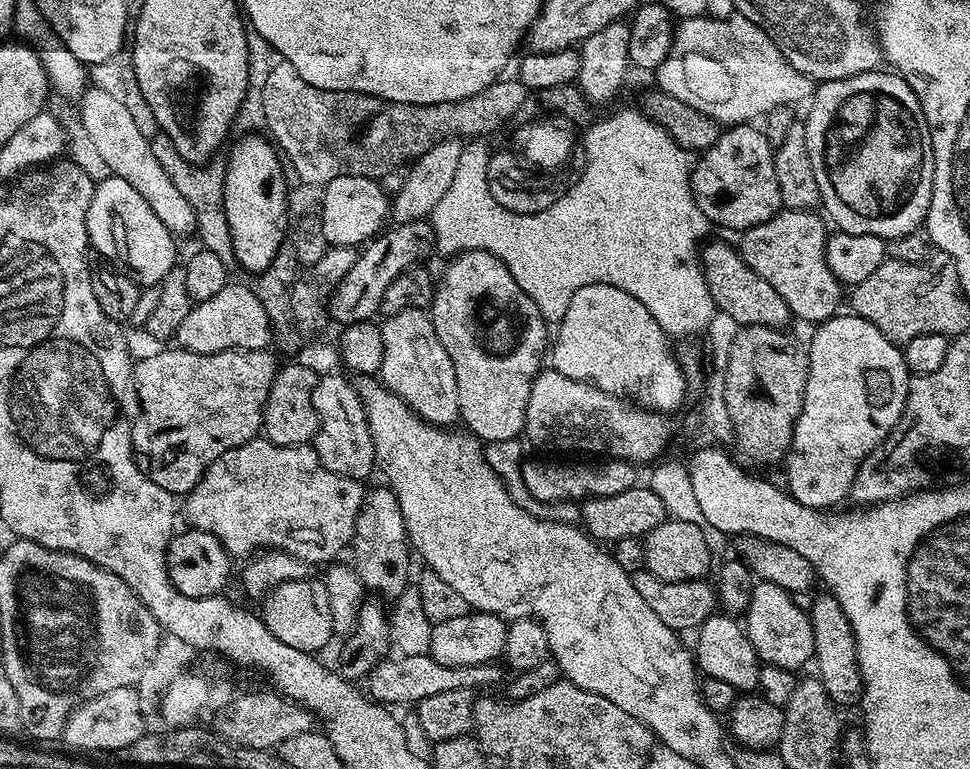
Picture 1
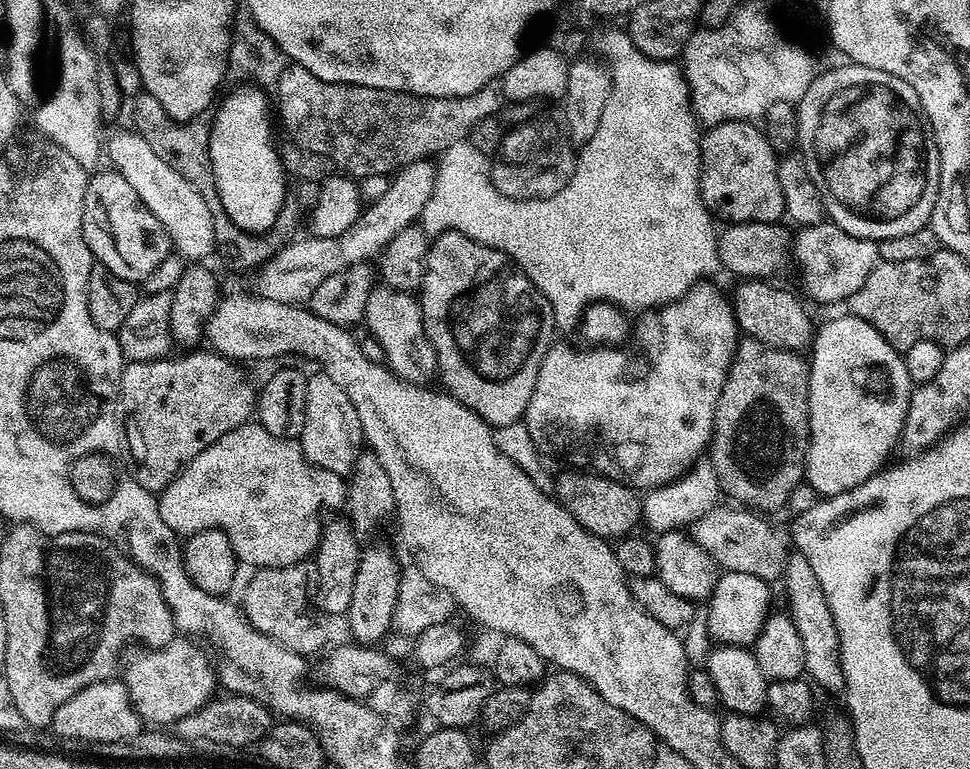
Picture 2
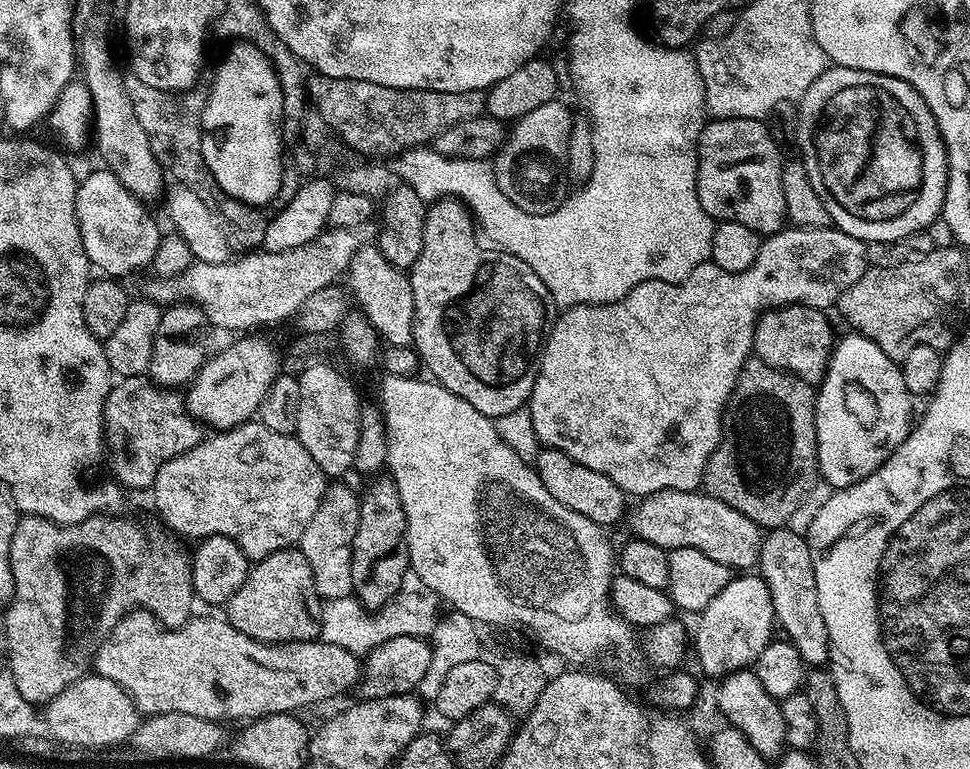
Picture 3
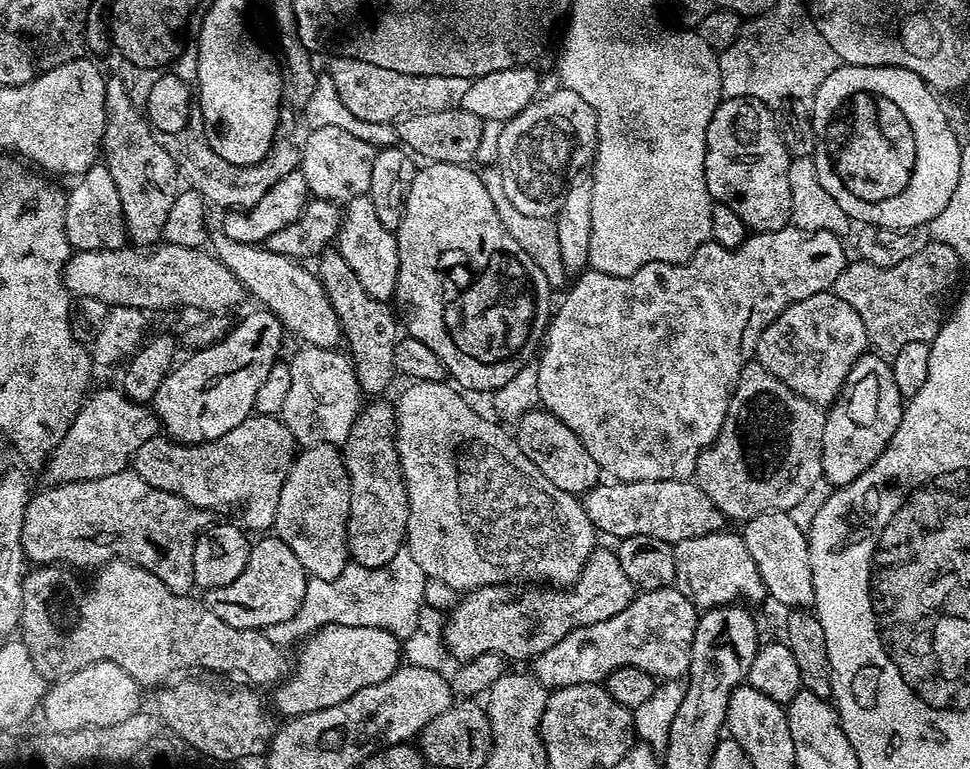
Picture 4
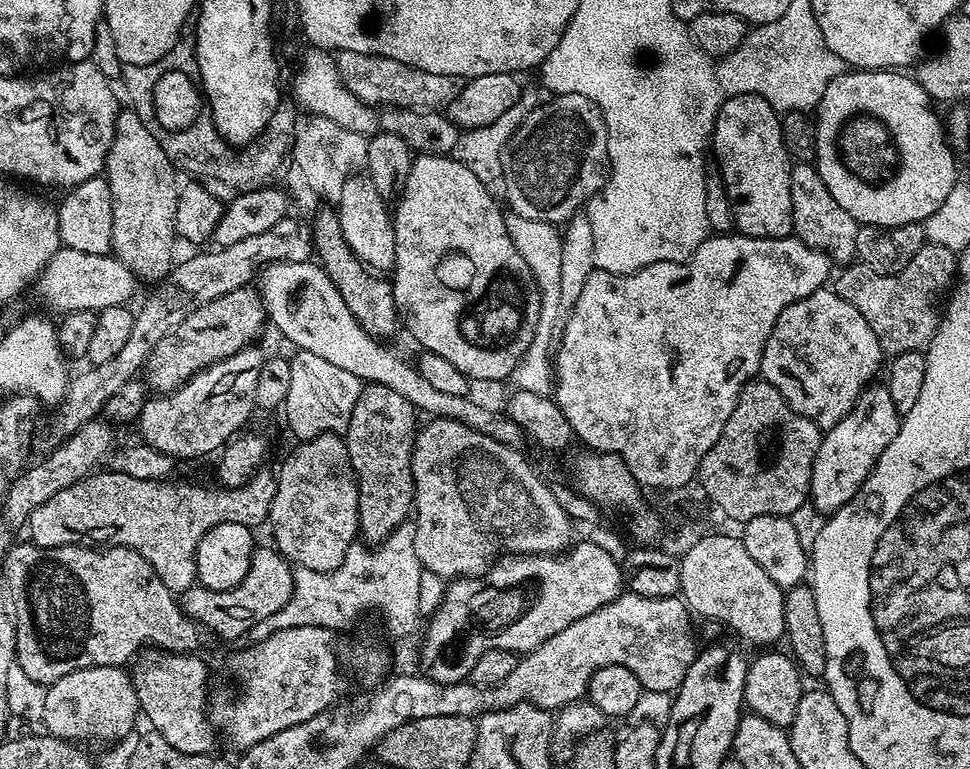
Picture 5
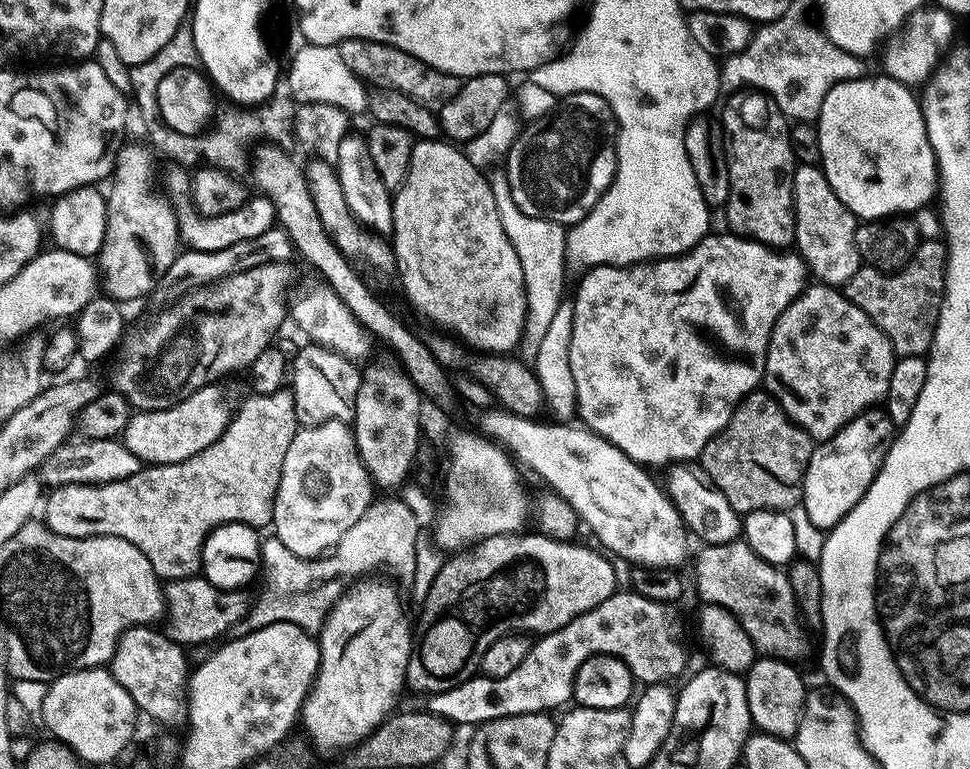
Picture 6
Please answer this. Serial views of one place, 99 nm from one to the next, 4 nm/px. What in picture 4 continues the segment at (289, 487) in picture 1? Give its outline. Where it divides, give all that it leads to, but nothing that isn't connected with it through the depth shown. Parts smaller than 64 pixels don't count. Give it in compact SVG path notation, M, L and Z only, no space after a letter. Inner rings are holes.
M252 414L224 437L208 443L189 445L175 443L168 438L152 440L140 448L134 461L134 470L150 486L174 496L180 496L193 508L207 510L212 514L222 511L223 508L236 508L239 504L248 504L248 509L244 512L244 521L242 521L243 527L249 533L264 534L275 525L282 488L297 455L296 439L290 434L283 419Z

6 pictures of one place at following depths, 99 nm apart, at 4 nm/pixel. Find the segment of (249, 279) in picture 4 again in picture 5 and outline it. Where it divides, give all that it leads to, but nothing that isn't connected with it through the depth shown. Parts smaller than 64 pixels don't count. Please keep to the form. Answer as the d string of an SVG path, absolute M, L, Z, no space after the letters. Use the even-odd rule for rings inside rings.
M319 263L265 264L258 273L258 291L260 297L264 300L264 310L271 327L273 324L293 344L293 349L318 354L318 358L326 358L326 362L334 362L334 366L342 366L342 370L350 370L350 374L354 374L362 382L390 386L390 390L402 394L402 398L406 398L406 402L410 402L413 408L421 413L430 412L428 414L431 417L458 420L466 426L470 426L475 432L481 432L490 438L494 438L494 442L502 442L509 446L519 445L519 440L522 440L519 426L514 421L509 420L503 411L491 412L490 409L475 404L471 395L459 397L453 394L442 394L441 391L430 386L429 382L426 382L426 379L420 376L417 367L414 367L411 363L408 365L398 353L383 348L380 345L383 343L377 337L371 336L366 330L362 330L362 326L356 321L354 314L350 314L350 306L346 306L346 302L342 302L342 294L338 294L334 282L330 282L330 278Z

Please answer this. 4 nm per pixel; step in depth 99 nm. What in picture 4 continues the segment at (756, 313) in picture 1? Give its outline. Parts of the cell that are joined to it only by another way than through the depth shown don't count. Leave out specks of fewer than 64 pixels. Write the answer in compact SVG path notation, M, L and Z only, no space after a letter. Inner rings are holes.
M829 290L814 294L802 302L794 302L782 310L778 318L764 327L756 356L758 363L770 370L778 382L784 382L794 394L824 410L841 399L852 367L869 348L862 318L858 318L858 313L851 306L846 306L842 298Z

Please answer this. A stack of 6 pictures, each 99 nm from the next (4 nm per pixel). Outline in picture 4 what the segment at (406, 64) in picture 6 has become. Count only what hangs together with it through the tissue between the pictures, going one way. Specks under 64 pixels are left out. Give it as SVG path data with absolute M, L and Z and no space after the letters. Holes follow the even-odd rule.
M337 55L337 60L330 68L330 75L337 87L338 98L346 106L346 110L360 118L363 122L395 125L406 116L418 116L421 112L445 112L451 108L459 108L466 98L466 90L470 81L453 76L415 76L414 74L398 74L396 70L386 70L382 66L374 66L370 62L355 60L352 56Z

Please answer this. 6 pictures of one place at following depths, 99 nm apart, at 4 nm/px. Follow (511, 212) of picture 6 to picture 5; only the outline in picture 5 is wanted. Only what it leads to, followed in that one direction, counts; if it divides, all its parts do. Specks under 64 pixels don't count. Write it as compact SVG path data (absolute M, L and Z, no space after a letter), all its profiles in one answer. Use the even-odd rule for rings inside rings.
M513 212L509 213L505 220L507 222L507 233L510 234L515 249L521 254L527 268L534 274L540 298L539 318L534 340L530 344L530 349L526 350L522 356L522 362L515 367L510 378L512 382L516 382L515 387L521 391L549 397L554 390L554 368L551 350L554 344L552 328L555 326L556 318L562 315L559 307L562 234L553 224L544 223L541 220L528 220Z

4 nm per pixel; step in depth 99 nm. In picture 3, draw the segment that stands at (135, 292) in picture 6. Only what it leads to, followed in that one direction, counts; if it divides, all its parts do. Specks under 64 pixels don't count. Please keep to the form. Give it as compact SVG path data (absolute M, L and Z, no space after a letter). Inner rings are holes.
M76 8L72 13L72 35L76 42L77 65L82 70L82 83L92 100L92 119L94 121L94 140L100 156L105 160L107 171L115 174L118 182L130 190L140 200L153 202L165 195L165 169L157 159L147 132L138 122L127 95L123 71L119 71L108 48L108 28L110 16L103 9Z

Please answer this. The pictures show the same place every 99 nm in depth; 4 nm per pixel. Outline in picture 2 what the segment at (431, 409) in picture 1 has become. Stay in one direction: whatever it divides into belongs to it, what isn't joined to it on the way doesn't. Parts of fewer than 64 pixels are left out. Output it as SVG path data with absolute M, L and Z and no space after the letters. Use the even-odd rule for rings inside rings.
M387 286L373 287L362 321L368 327L367 335L377 339L384 351L383 363L391 368L396 376L401 376L411 384L427 385L428 379L437 375L434 346L426 338L424 315L420 309L420 301L413 293L399 292Z

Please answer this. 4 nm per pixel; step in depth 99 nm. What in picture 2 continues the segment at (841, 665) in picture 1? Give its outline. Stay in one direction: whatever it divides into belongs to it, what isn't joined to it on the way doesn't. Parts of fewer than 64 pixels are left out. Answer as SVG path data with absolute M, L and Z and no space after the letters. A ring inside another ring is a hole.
M793 551L788 557L782 585L788 591L786 611L791 616L804 647L804 671L807 679L817 689L825 688L836 694L844 691L844 675L840 665L840 639L838 626L834 626L834 614L830 614L830 606L826 606L826 594L822 594L822 582L814 575L814 569L801 552Z

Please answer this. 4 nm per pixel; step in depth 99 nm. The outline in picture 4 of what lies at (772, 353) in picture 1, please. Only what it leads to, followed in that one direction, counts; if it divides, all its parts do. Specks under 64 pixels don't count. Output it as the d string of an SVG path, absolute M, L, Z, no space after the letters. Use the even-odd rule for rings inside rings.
M758 362L747 364L736 383L736 393L732 395L732 401L728 407L728 413L718 438L698 458L694 483L702 490L703 494L706 494L707 498L710 498L717 510L729 521L740 520L739 522L747 522L758 518L762 514L774 514L775 512L791 513L793 511L792 508L798 507L811 494L812 487L818 482L821 483L824 475L822 470L822 434L824 433L825 419L825 413L821 409L809 403L808 400L794 394L784 382L778 382L778 378L774 378L774 374L770 374L770 370L766 370Z

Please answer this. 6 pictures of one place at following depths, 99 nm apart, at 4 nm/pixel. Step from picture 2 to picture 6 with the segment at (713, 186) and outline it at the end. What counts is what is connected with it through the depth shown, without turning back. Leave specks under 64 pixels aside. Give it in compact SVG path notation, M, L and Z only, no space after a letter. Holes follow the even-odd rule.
M741 90L731 93L727 99L723 101L722 123L730 170L730 198L726 205L728 224L732 227L729 229L737 236L757 240L767 248L787 249L796 238L796 204L792 200L792 179L798 167L798 152L792 143L790 121L771 96L759 90Z

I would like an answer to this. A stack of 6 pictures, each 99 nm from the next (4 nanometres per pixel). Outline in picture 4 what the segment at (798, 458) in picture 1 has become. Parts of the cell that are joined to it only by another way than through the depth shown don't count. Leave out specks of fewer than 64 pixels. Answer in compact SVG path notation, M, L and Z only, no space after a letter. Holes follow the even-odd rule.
M891 371L868 372L854 384L847 389L843 399L831 407L824 422L823 479L836 484L832 486L852 484L870 468L884 453L884 447L892 441L900 426L900 420L904 417L906 400L901 396Z

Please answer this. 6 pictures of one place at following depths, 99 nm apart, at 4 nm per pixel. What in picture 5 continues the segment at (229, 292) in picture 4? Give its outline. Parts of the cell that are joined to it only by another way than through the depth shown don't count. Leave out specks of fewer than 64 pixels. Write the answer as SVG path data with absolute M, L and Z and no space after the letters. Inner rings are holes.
M61 247L50 258L38 277L40 296L52 308L57 308L57 313L77 312L86 310L91 312L119 304L127 305L128 299L136 292L137 277L132 271L109 254L82 254L82 250Z

